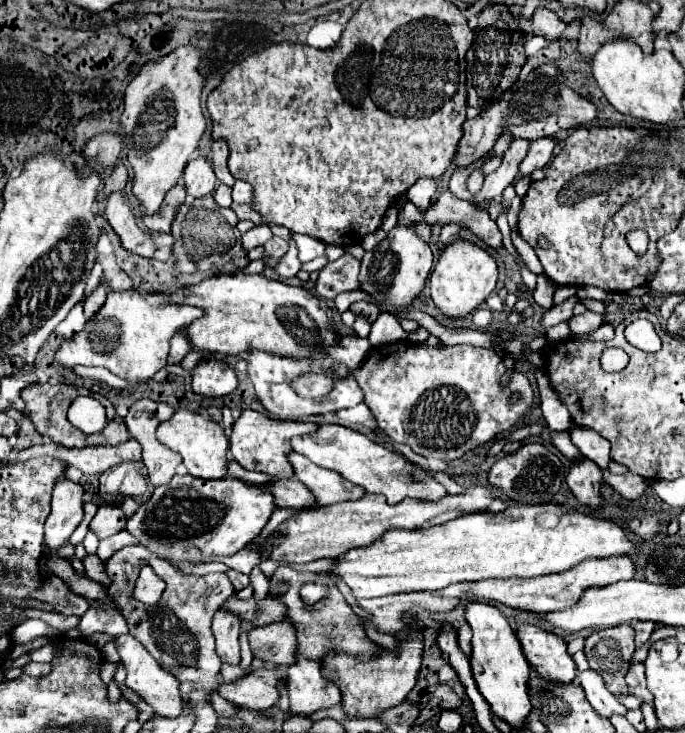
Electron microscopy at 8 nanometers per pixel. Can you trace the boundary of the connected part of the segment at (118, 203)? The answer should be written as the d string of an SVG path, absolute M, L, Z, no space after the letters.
M115 191L109 195L105 215L107 215L107 221L111 223L111 227L115 229L115 233L119 235L121 245L127 251L143 255L143 257L155 255L155 251L157 251L155 241L153 241L151 233L145 231L145 227L141 227L137 223L131 205L125 201L123 191Z

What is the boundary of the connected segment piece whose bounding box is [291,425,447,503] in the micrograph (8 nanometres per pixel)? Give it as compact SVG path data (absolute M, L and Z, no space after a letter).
M319 425L317 431L313 431L311 435L293 437L291 449L295 453L305 455L309 461L317 463L319 467L333 469L333 471L341 473L351 483L363 487L365 493L385 495L387 503L399 503L405 497L423 499L423 501L437 501L447 495L443 485L437 483L429 471L409 463L401 455L371 441L363 433L353 431L349 427L343 427L343 425Z

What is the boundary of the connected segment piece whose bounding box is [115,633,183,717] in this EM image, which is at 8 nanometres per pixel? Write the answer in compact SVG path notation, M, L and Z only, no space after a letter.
M125 633L125 635L115 637L115 647L117 647L117 653L121 657L121 663L127 667L125 685L129 689L133 689L135 693L139 693L139 697L147 705L151 705L157 715L177 717L183 711L183 699L181 699L181 693L179 693L179 681L173 675L169 675L165 669L161 669L159 663L149 655L149 651L137 639L133 639L133 635Z

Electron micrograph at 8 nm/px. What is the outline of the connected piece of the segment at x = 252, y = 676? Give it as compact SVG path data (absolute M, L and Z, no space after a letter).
M257 669L251 671L249 675L233 681L233 683L223 683L219 685L217 693L231 701L237 707L247 707L247 709L269 709L277 703L277 681L283 679L285 675L281 671L271 671L271 669Z

